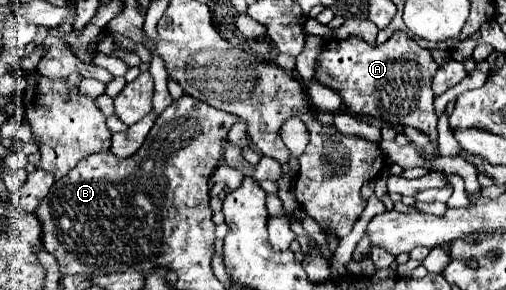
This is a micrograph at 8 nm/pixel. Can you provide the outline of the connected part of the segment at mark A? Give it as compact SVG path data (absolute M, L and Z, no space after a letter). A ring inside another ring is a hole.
M395 31L391 39L383 45L371 47L361 37L349 37L345 41L333 39L325 43L319 63L317 63L317 75L315 79L323 83L325 87L333 89L341 95L343 105L357 117L373 117L377 121L383 121L387 125L409 125L419 129L421 133L427 133L431 143L437 147L437 113L433 109L433 91L431 91L431 79L437 71L437 63L431 59L431 53L423 47L419 47L413 39L409 39L403 31Z

